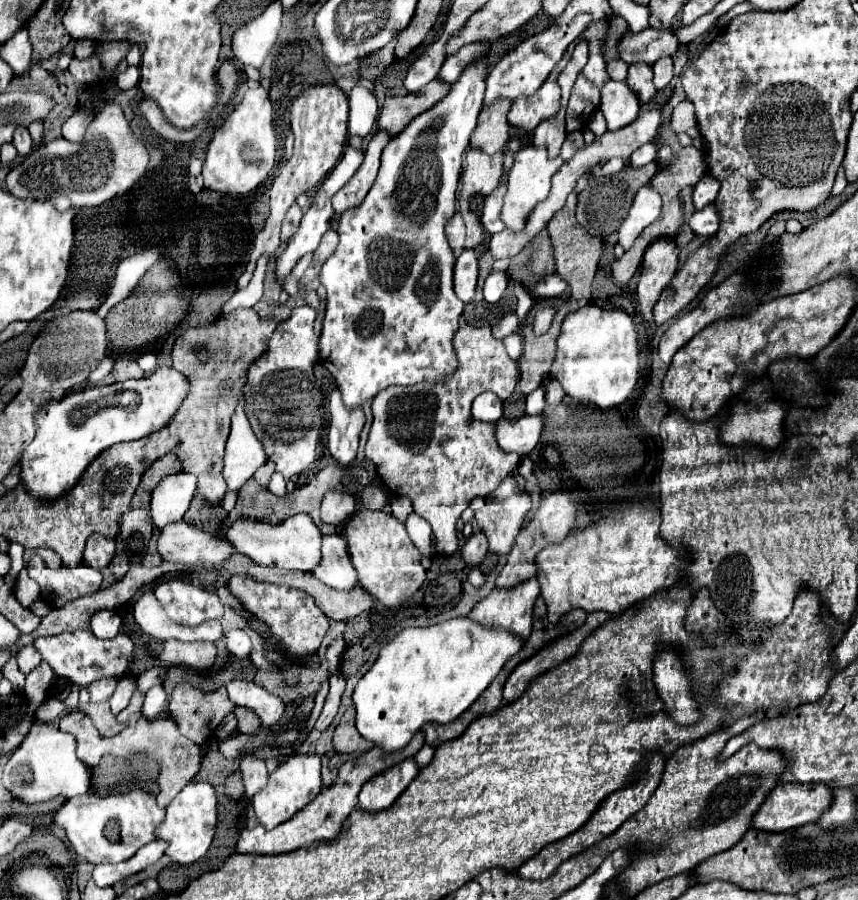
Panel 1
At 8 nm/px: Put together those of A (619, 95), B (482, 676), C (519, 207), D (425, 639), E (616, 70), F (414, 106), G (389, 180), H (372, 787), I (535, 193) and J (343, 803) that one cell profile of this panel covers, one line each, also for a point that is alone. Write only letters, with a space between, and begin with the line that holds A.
A
B D
C I
E
F
G
H
J

